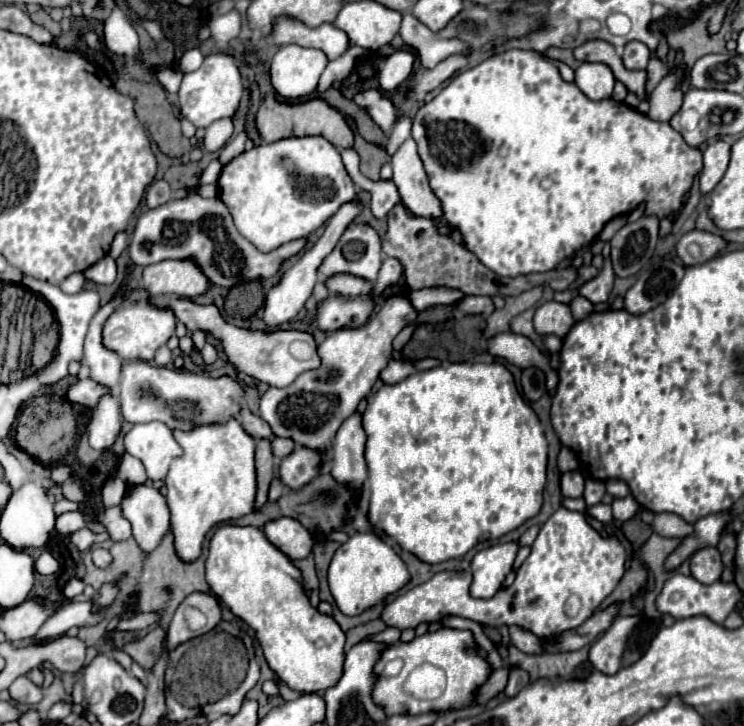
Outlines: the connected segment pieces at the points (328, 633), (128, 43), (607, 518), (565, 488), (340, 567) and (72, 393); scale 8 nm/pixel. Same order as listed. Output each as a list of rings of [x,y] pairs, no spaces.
[[[223,524],[215,530],[209,546],[207,558],[207,584],[211,592],[219,596],[219,600],[243,622],[247,622],[257,642],[265,654],[269,668],[291,688],[297,692],[325,692],[337,678],[341,678],[343,662],[345,662],[345,632],[341,626],[327,614],[321,614],[317,608],[311,606],[305,590],[303,590],[303,576],[291,564],[291,560],[277,550],[259,528],[239,528],[231,524]]]
[[[115,8],[111,16],[105,20],[105,44],[113,54],[127,56],[133,60],[139,60],[139,36],[133,28],[133,24],[127,20],[127,16]]]
[[[595,504],[595,506],[591,506],[587,510],[587,514],[593,516],[593,518],[597,518],[599,522],[611,522],[611,518],[613,518],[609,504]]]
[[[579,472],[561,474],[561,494],[565,498],[581,498],[585,490],[585,478]]]
[[[353,534],[335,552],[329,566],[329,590],[337,608],[345,616],[359,616],[373,606],[387,602],[391,594],[397,594],[403,586],[411,582],[411,574],[405,562],[395,554],[395,550],[375,534]]]
[[[85,378],[85,380],[79,380],[77,384],[73,384],[67,392],[67,398],[71,402],[77,402],[77,404],[83,404],[87,408],[91,406],[97,406],[97,402],[109,394],[109,390],[105,390],[105,386],[97,386],[97,382],[93,382],[91,378]]]

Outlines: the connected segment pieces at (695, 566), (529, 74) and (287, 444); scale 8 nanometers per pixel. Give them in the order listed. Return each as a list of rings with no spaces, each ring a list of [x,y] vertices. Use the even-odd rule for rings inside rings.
[[[713,546],[697,550],[697,554],[691,556],[689,566],[691,566],[691,576],[697,578],[699,582],[705,582],[705,584],[717,582],[721,576],[721,570],[723,570],[723,562],[719,558],[719,552]],[[711,558],[713,558],[713,568],[711,568]]]
[[[507,50],[497,54],[475,68],[467,68],[453,76],[453,80],[413,118],[411,138],[417,142],[419,158],[429,176],[429,186],[443,206],[443,220],[457,226],[463,234],[465,248],[471,250],[487,268],[491,268],[499,276],[519,276],[531,272],[549,272],[565,258],[571,258],[579,250],[583,250],[589,242],[593,242],[603,226],[627,212],[633,212],[637,206],[645,204],[645,214],[657,214],[657,218],[675,218],[683,210],[685,194],[691,190],[697,174],[701,174],[703,152],[699,148],[691,148],[685,144],[681,134],[669,126],[669,122],[657,122],[649,116],[637,112],[625,102],[617,102],[613,98],[593,102],[589,100],[575,84],[569,84],[561,78],[555,64],[551,64],[545,56],[527,50]]]
[[[275,438],[275,440],[273,440],[273,454],[275,454],[277,458],[289,456],[289,454],[293,452],[293,448],[295,448],[295,442],[293,442],[291,438]]]

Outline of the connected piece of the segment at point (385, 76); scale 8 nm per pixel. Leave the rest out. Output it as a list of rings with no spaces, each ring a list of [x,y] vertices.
[[[407,50],[393,52],[385,60],[385,66],[379,72],[379,88],[383,92],[393,92],[413,72],[413,60],[415,60],[415,56]]]

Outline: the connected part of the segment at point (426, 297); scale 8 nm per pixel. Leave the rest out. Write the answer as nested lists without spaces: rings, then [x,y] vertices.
[[[429,286],[425,290],[409,288],[409,302],[413,302],[413,306],[417,306],[417,310],[425,310],[435,304],[453,306],[453,302],[461,302],[461,298],[465,298],[465,294],[461,294],[461,290],[449,290],[447,286]]]

